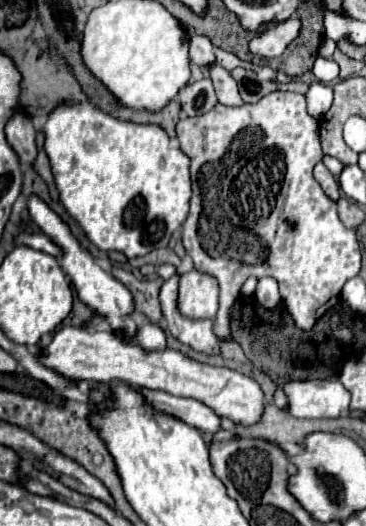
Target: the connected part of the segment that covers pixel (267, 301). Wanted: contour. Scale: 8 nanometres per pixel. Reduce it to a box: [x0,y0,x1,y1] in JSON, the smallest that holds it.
[255,276,281,310]

